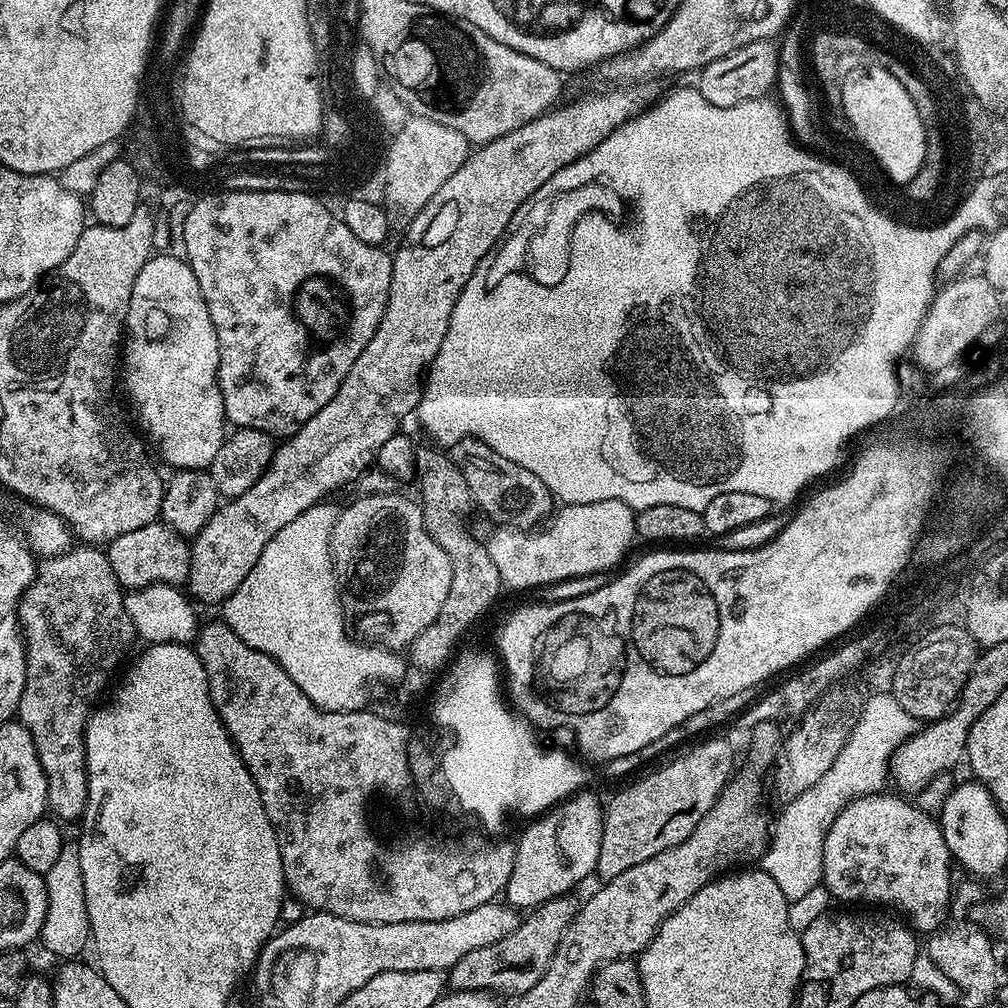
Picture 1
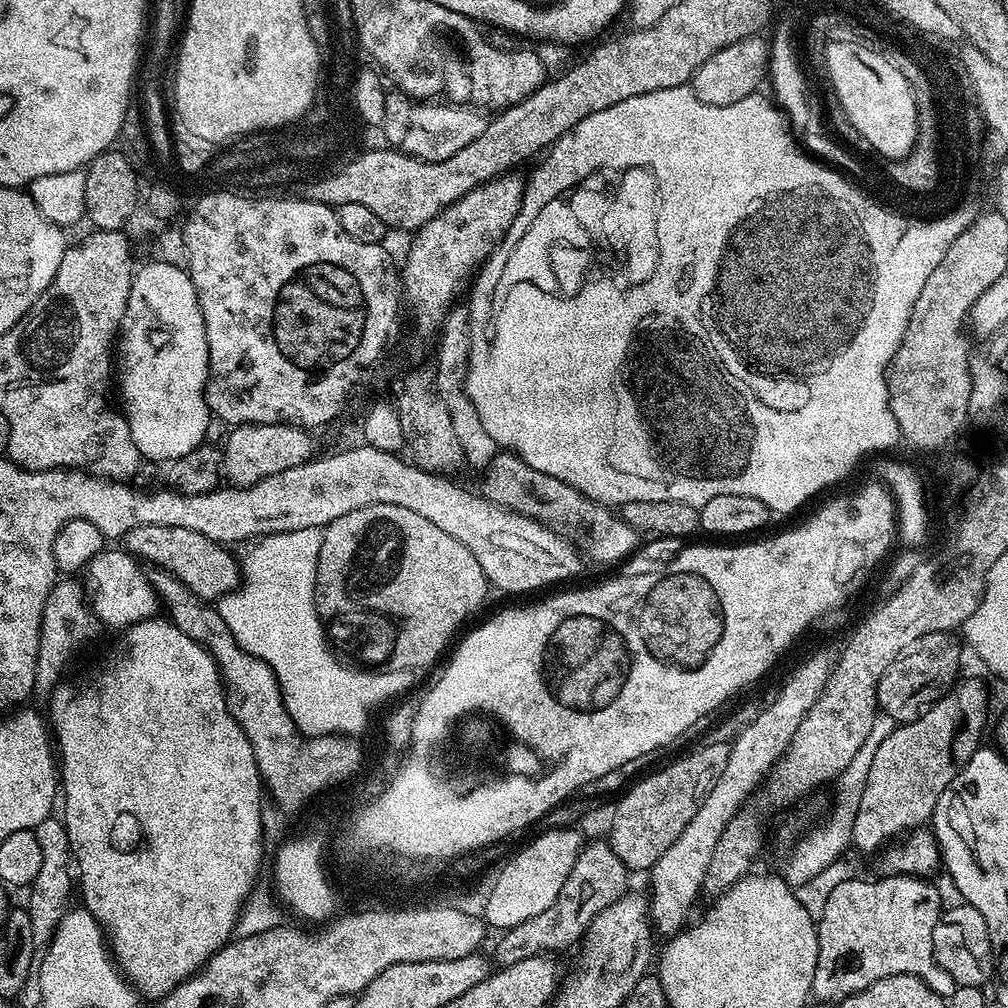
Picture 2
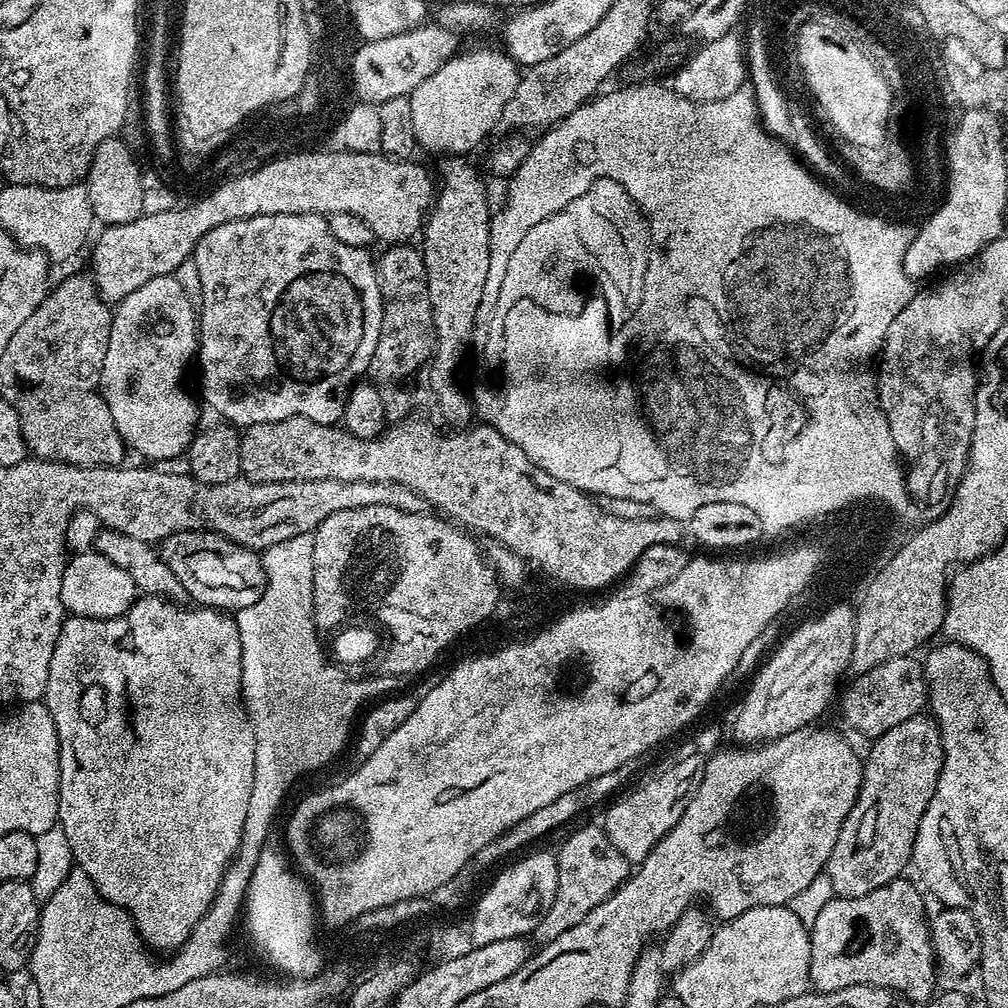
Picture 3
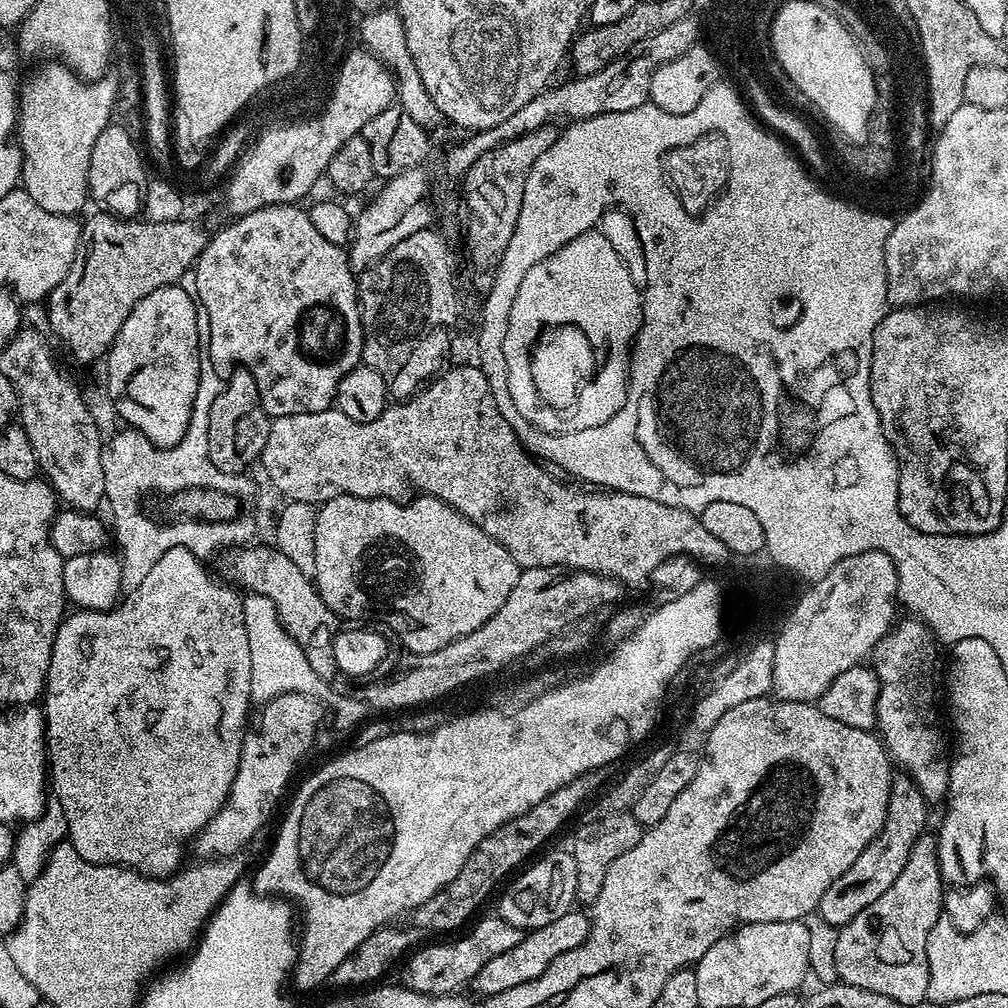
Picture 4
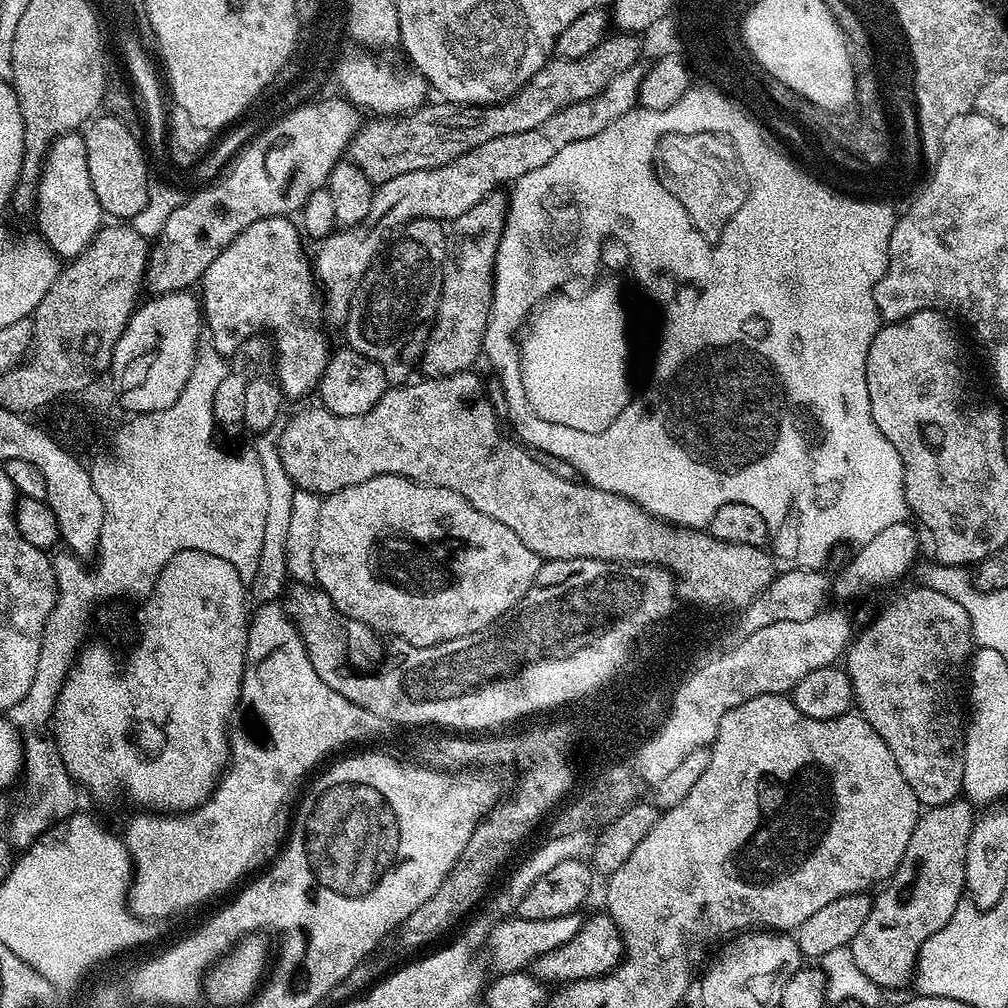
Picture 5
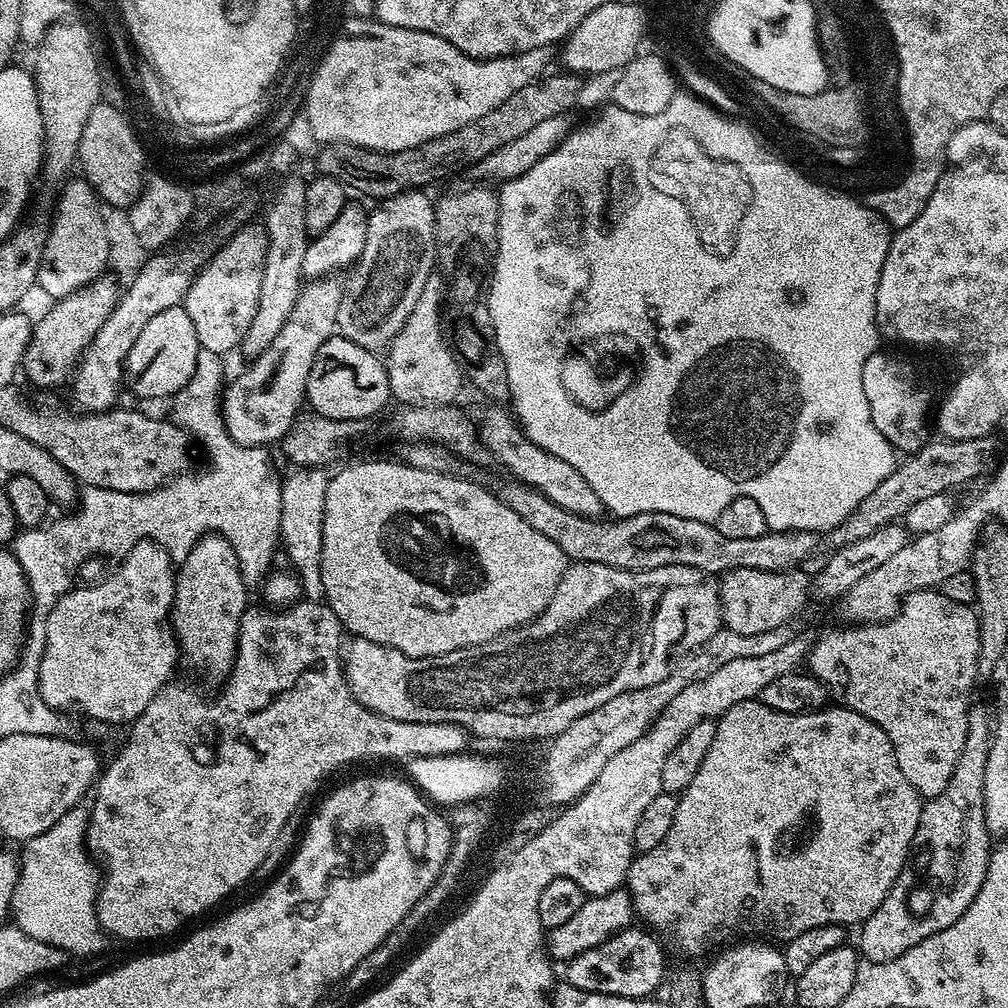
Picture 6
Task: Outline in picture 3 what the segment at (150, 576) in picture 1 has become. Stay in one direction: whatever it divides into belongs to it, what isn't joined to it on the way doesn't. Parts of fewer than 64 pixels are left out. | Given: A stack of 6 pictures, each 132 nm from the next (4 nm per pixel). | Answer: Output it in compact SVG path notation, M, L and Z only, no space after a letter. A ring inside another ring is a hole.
M175 532L173 536L167 536L159 541L158 551L166 566L174 570L174 578L178 578L178 582L182 582L182 586L188 591L188 600L206 608L217 610L249 608L260 600L268 584L261 553L242 544L236 544L218 532Z

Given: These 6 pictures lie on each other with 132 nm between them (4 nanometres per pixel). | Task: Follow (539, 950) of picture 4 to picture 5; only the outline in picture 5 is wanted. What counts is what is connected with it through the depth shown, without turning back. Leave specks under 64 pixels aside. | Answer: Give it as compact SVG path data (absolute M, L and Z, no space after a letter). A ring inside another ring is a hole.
M607 914L600 916L588 916L584 925L566 942L566 946L558 946L558 950L550 950L550 954L542 954L530 966L533 976L543 980L548 986L563 986L572 983L573 980L585 980L586 978L598 978L619 966L626 955L624 939L620 937L620 931L615 922Z

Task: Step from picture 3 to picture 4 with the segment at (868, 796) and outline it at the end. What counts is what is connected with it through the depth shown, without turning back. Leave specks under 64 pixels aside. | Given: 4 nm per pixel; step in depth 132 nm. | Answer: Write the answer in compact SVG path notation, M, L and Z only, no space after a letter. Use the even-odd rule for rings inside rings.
M900 774L893 779L883 830L868 844L866 850L862 850L862 854L858 854L858 862L854 862L854 866L850 866L850 870L846 870L846 874L842 874L838 882L830 882L826 894L822 894L818 916L821 916L832 930L839 930L846 922L858 918L858 914L862 914L862 910L866 910L870 902L878 902L878 898L882 898L882 894L886 894L886 890L894 886L898 874L902 874L910 858L914 842L925 835L928 808L929 801L924 799L916 788L916 783L908 776Z

